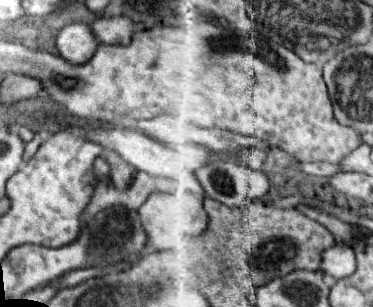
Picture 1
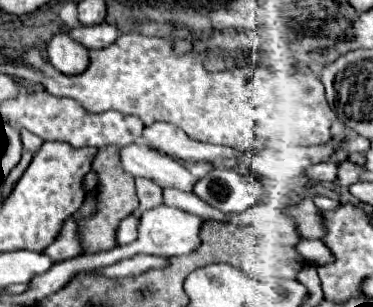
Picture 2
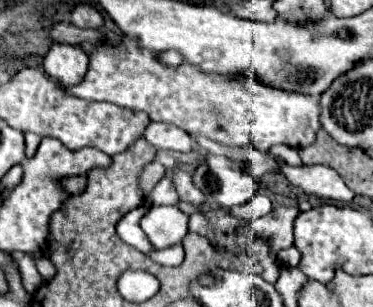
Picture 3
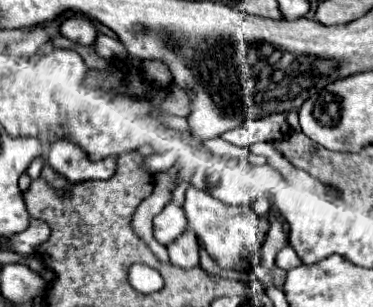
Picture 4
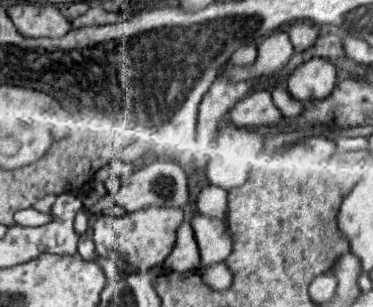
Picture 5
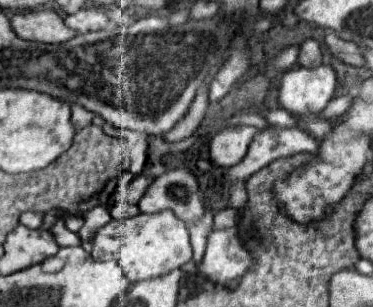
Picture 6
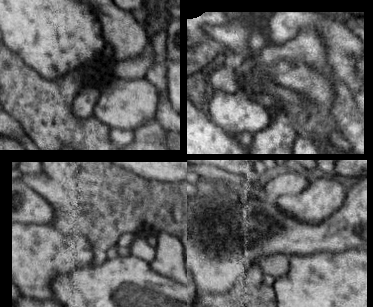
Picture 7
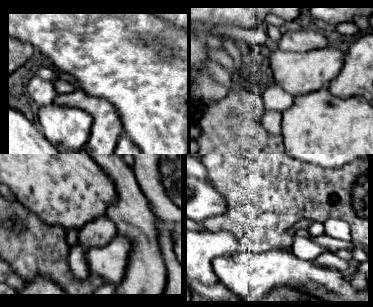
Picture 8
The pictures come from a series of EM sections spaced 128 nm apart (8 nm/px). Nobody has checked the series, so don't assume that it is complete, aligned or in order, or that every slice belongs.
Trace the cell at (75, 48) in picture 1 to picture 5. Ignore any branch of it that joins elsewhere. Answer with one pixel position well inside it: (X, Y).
(313, 81)

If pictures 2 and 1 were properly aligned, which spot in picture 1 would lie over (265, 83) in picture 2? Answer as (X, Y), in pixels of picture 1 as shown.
(263, 72)

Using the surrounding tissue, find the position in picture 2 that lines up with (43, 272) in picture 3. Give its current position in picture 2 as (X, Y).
(43, 278)

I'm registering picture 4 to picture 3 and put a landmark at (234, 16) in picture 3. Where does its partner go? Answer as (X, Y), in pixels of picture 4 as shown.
(225, 9)

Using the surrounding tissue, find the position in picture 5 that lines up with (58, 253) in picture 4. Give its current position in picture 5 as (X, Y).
(314, 253)

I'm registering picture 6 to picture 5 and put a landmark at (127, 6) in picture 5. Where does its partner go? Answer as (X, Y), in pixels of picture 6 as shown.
(125, 5)

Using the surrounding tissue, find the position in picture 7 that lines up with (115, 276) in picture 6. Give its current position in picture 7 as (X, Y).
(79, 284)

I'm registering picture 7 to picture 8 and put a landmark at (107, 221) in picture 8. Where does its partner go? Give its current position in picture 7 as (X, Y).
(106, 74)

